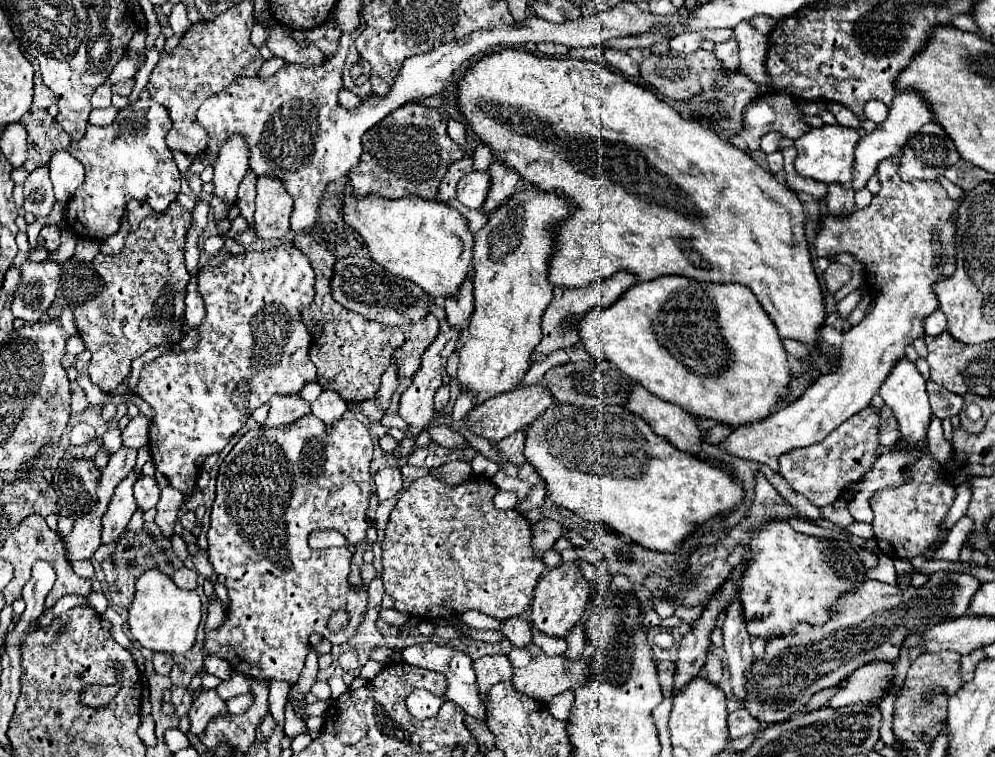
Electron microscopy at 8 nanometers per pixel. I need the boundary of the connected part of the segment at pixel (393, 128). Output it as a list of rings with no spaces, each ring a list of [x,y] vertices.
[[[405,104],[393,110],[383,122],[375,124],[363,136],[363,154],[349,174],[349,184],[357,196],[379,194],[383,198],[403,198],[407,194],[435,200],[439,184],[455,160],[463,158],[463,150],[447,134],[447,118],[437,110],[421,104]]]

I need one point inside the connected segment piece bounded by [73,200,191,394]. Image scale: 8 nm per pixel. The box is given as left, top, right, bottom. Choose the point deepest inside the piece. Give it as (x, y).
(140, 305)

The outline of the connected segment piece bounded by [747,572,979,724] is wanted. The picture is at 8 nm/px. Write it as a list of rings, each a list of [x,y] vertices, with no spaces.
[[[937,572],[929,578],[929,582],[923,588],[909,586],[905,592],[897,586],[867,580],[859,590],[851,590],[851,594],[843,594],[839,598],[839,610],[831,614],[831,618],[821,626],[807,626],[799,624],[795,626],[795,634],[787,634],[787,638],[771,638],[765,646],[765,656],[761,662],[753,662],[751,674],[747,674],[747,710],[753,718],[757,718],[761,724],[775,724],[785,722],[791,714],[801,712],[801,706],[807,704],[807,700],[825,688],[831,688],[845,680],[855,668],[873,662],[873,660],[887,660],[895,662],[899,646],[903,644],[907,632],[915,624],[927,624],[935,626],[937,622],[947,622],[953,618],[959,618],[967,612],[971,596],[979,588],[979,580],[967,574],[947,574],[949,584],[943,582],[943,572]]]

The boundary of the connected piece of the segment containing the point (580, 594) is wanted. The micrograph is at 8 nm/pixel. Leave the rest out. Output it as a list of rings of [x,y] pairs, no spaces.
[[[563,562],[561,566],[547,570],[539,578],[535,586],[535,594],[533,594],[533,604],[531,604],[531,612],[533,612],[531,622],[533,626],[537,626],[541,632],[549,636],[565,638],[585,614],[587,598],[589,598],[589,584],[581,576],[577,562]]]

